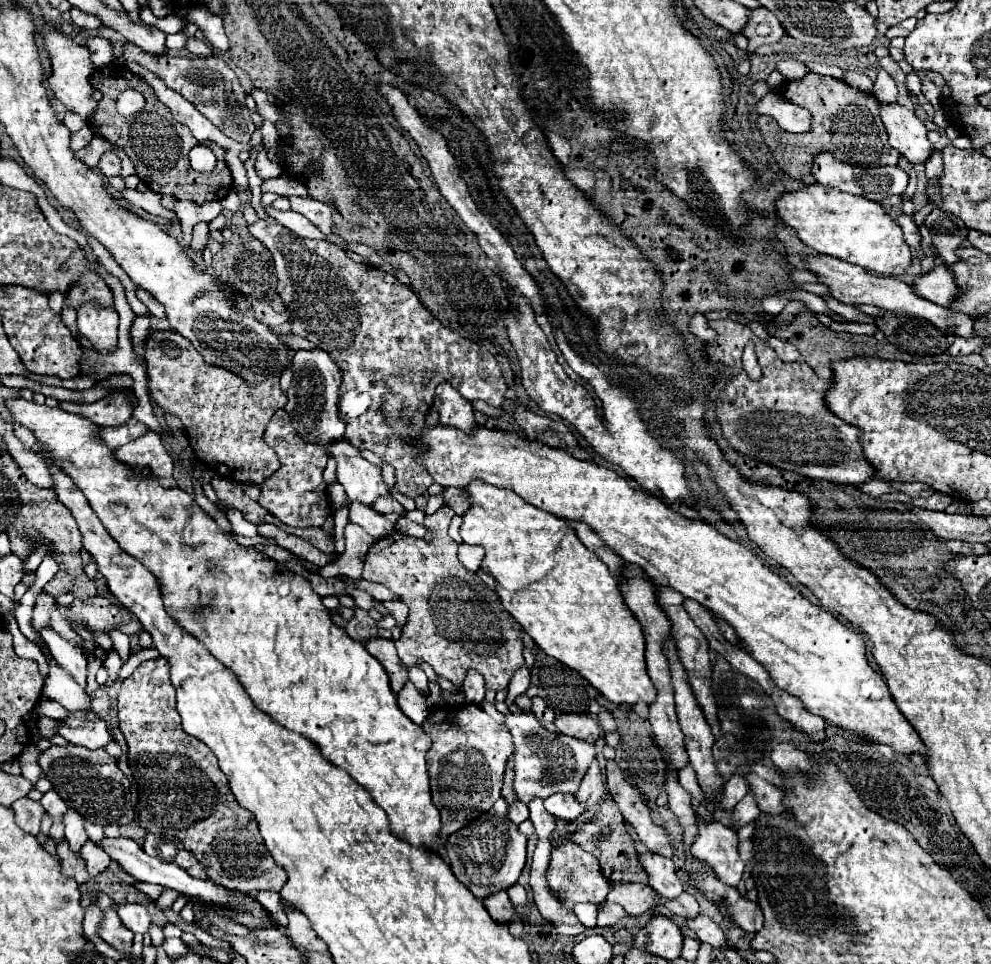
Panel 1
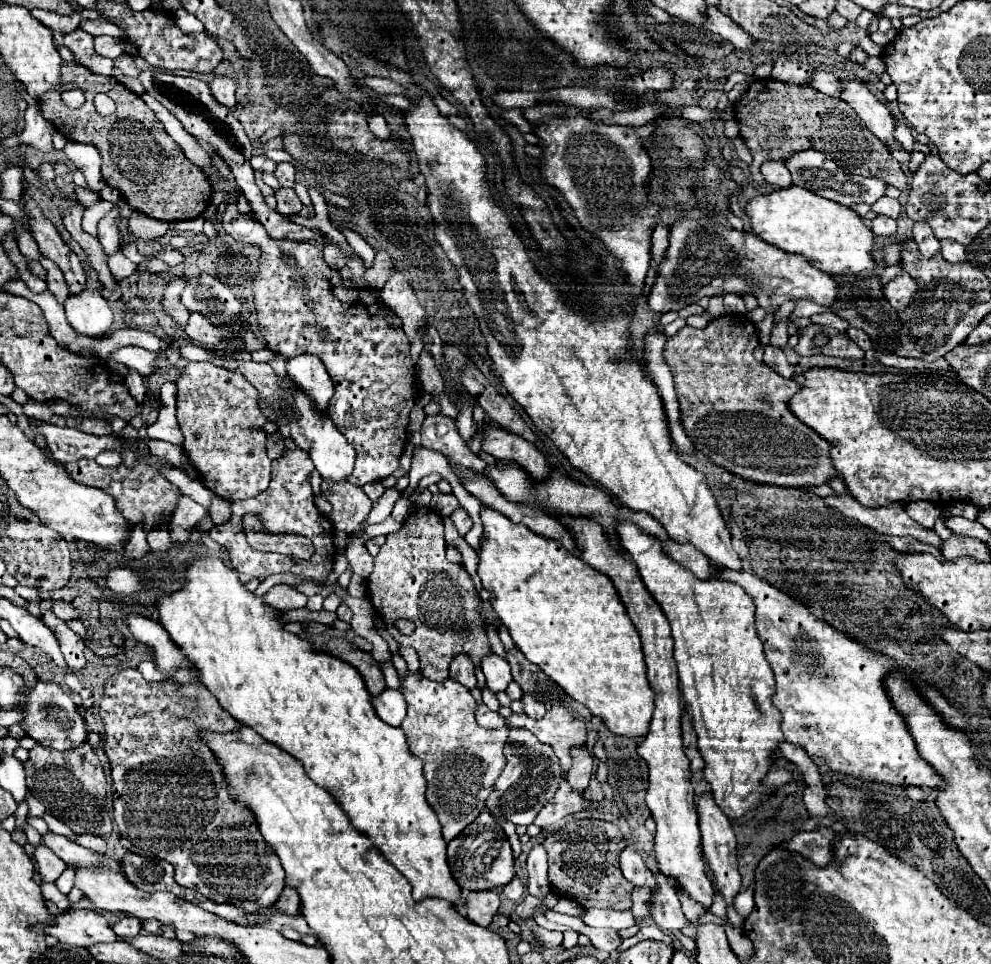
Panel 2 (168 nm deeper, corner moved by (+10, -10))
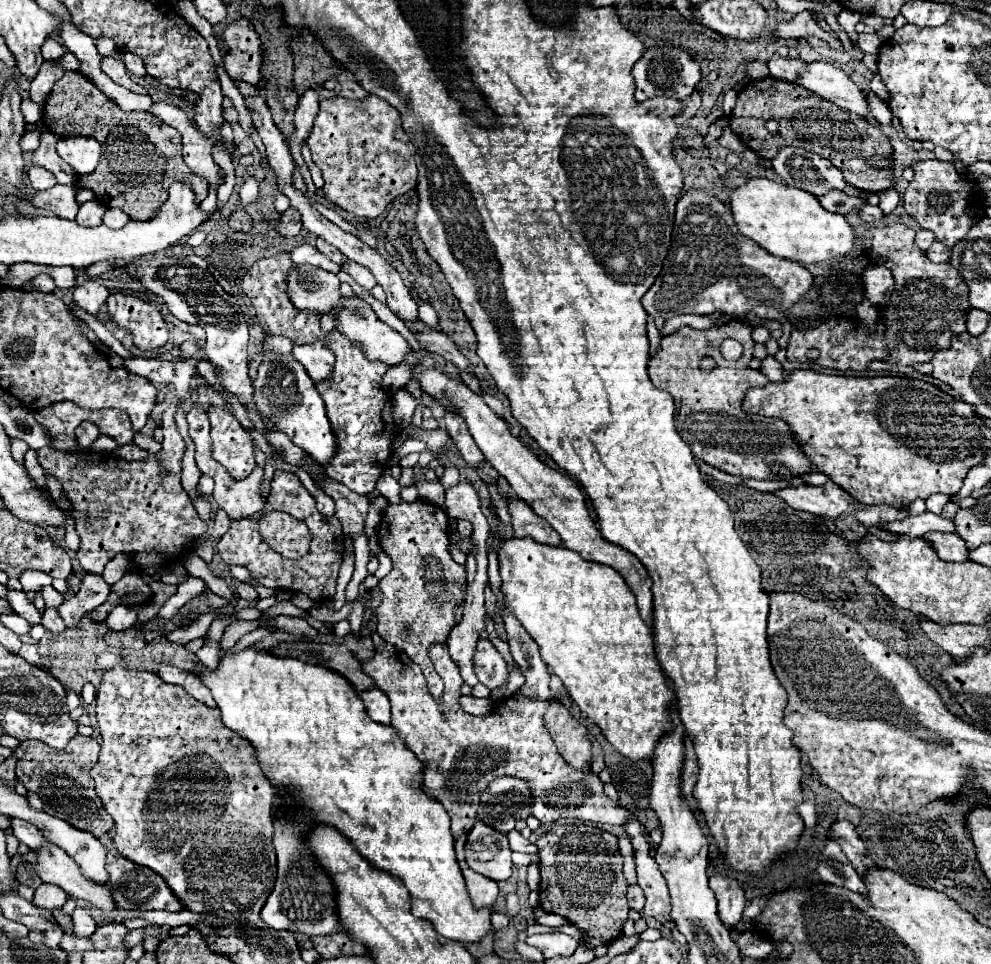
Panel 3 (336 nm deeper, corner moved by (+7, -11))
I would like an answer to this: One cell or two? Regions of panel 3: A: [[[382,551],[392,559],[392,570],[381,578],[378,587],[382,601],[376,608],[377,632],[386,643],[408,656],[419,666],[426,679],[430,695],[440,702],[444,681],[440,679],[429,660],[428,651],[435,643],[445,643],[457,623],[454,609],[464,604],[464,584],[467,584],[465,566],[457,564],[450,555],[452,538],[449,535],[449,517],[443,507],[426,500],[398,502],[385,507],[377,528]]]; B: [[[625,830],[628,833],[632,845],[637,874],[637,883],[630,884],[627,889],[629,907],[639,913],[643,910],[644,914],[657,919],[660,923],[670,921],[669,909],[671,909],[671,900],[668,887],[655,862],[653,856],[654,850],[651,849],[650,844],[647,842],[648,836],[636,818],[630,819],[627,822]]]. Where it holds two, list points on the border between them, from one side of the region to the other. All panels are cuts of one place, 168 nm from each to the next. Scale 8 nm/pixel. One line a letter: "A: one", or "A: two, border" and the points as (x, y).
A: one
B: two, border (637, 883), (644, 896), (643, 909)

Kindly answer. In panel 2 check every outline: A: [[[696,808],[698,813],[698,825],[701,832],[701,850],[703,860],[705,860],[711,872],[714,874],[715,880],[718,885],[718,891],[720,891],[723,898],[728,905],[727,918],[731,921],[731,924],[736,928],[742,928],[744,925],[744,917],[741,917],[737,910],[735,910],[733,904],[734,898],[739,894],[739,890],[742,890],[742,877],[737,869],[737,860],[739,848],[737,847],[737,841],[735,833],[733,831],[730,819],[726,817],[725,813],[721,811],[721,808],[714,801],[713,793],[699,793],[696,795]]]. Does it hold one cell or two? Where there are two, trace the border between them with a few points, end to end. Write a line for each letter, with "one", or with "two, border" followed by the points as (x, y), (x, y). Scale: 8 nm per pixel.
A: one

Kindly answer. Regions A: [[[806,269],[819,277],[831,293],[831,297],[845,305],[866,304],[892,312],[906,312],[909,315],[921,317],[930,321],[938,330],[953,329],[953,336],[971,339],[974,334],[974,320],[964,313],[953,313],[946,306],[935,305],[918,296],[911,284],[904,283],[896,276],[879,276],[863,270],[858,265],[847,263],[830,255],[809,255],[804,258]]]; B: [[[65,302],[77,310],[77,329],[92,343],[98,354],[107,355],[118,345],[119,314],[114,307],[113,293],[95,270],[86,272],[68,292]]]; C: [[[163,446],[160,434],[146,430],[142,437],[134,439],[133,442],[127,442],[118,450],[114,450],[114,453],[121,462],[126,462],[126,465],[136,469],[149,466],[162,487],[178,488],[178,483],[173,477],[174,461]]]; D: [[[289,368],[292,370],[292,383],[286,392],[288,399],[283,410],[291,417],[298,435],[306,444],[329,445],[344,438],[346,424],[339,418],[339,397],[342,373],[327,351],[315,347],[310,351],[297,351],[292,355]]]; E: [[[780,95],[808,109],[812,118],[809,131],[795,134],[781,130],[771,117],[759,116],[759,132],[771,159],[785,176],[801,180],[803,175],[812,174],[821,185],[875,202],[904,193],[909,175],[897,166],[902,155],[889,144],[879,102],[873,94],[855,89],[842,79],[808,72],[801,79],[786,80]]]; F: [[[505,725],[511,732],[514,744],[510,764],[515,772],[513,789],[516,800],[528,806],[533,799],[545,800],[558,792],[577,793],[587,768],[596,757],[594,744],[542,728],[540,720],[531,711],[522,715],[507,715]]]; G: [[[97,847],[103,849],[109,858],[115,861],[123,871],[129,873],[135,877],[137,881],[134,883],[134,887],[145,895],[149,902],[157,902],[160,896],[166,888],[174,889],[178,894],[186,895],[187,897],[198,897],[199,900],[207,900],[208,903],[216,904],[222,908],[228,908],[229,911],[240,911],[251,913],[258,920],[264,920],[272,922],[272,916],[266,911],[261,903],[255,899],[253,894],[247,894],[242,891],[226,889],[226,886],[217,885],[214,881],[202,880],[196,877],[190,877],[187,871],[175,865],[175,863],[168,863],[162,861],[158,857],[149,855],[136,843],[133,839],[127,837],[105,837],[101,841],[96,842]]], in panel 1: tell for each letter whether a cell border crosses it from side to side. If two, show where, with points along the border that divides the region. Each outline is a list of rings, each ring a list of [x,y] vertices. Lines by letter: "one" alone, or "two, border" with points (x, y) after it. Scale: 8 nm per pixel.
A: one
B: two, border (113, 307), (105, 307), (95, 302), (86, 302), (76, 309)
C: one
D: one
E: two, border (896, 165), (864, 165), (843, 161), (830, 152), (822, 151), (813, 159), (811, 173)
F: one
G: two, border (137, 881), (158, 883), (165, 888)

